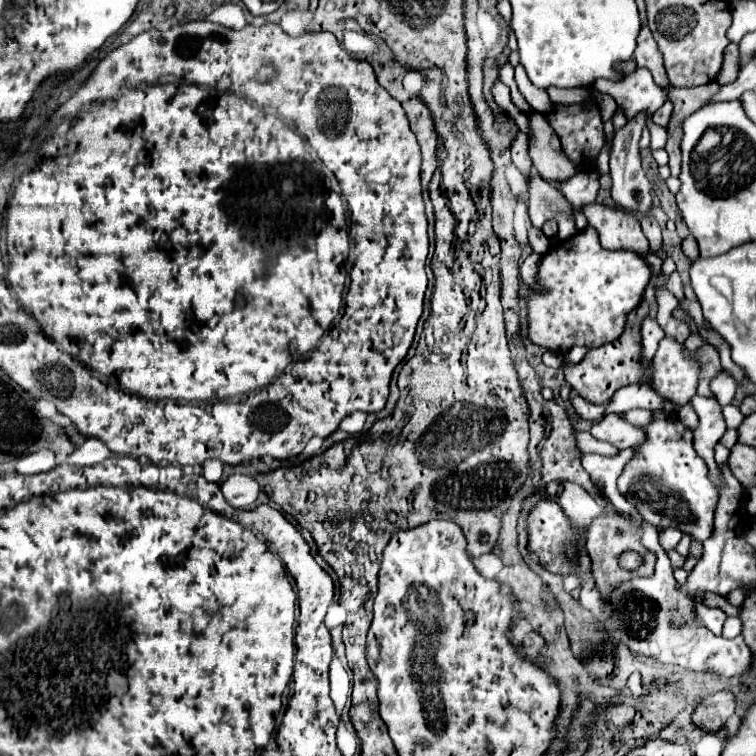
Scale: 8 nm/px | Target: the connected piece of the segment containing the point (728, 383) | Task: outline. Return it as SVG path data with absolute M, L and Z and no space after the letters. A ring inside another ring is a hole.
M720 372L720 374L712 380L710 388L712 388L712 392L716 394L718 404L720 404L720 406L726 406L726 404L730 404L732 398L734 398L736 382L734 382L734 378L730 378L728 372Z

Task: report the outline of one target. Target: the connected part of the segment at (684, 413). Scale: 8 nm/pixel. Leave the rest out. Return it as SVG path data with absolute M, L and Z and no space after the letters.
M690 404L682 406L682 410L678 412L678 418L680 418L680 422L682 422L686 428L690 428L690 430L694 430L694 428L698 426L698 416L696 416L696 412L692 410Z

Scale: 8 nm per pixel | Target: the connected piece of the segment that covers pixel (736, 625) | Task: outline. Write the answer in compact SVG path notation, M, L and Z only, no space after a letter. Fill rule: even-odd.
M728 618L726 624L724 624L724 632L722 632L722 636L726 636L726 638L734 638L734 636L738 636L740 632L742 632L742 622L740 622L738 618Z

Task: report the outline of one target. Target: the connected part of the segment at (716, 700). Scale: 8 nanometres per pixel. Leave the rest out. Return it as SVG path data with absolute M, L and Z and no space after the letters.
M720 690L718 694L704 700L696 708L694 724L706 732L716 732L726 724L726 720L734 714L734 710L736 710L734 694L728 690Z

